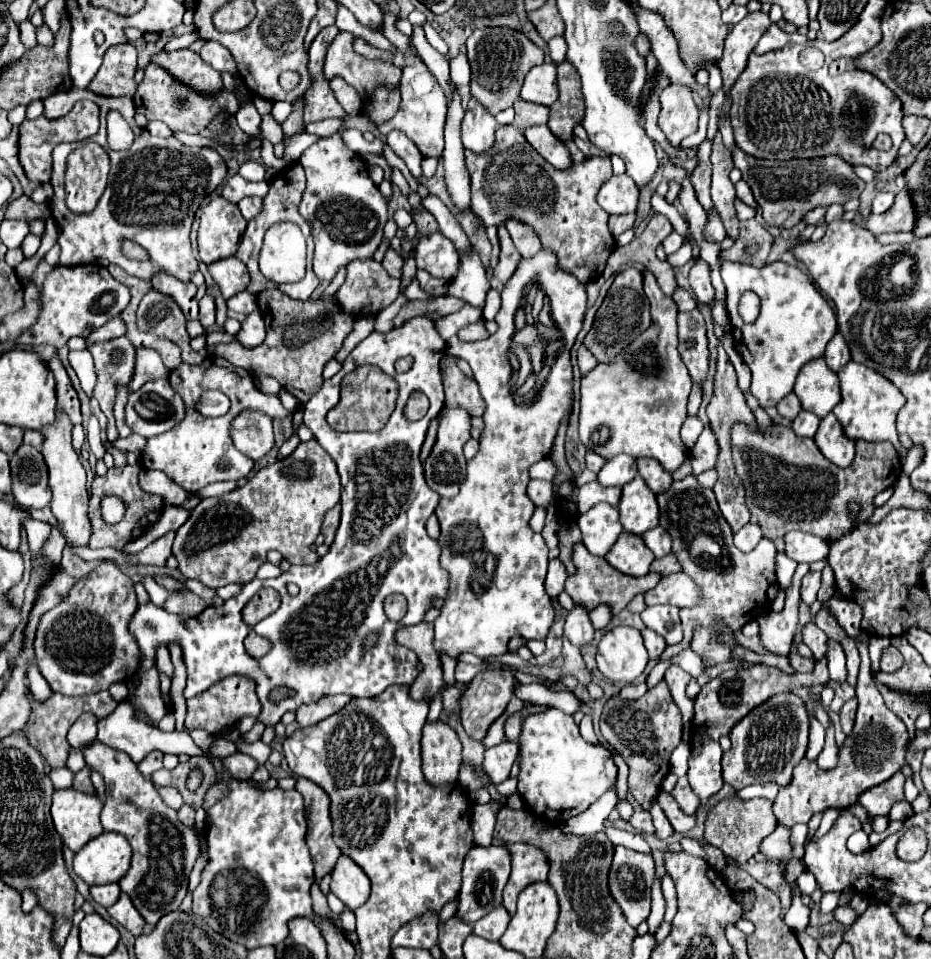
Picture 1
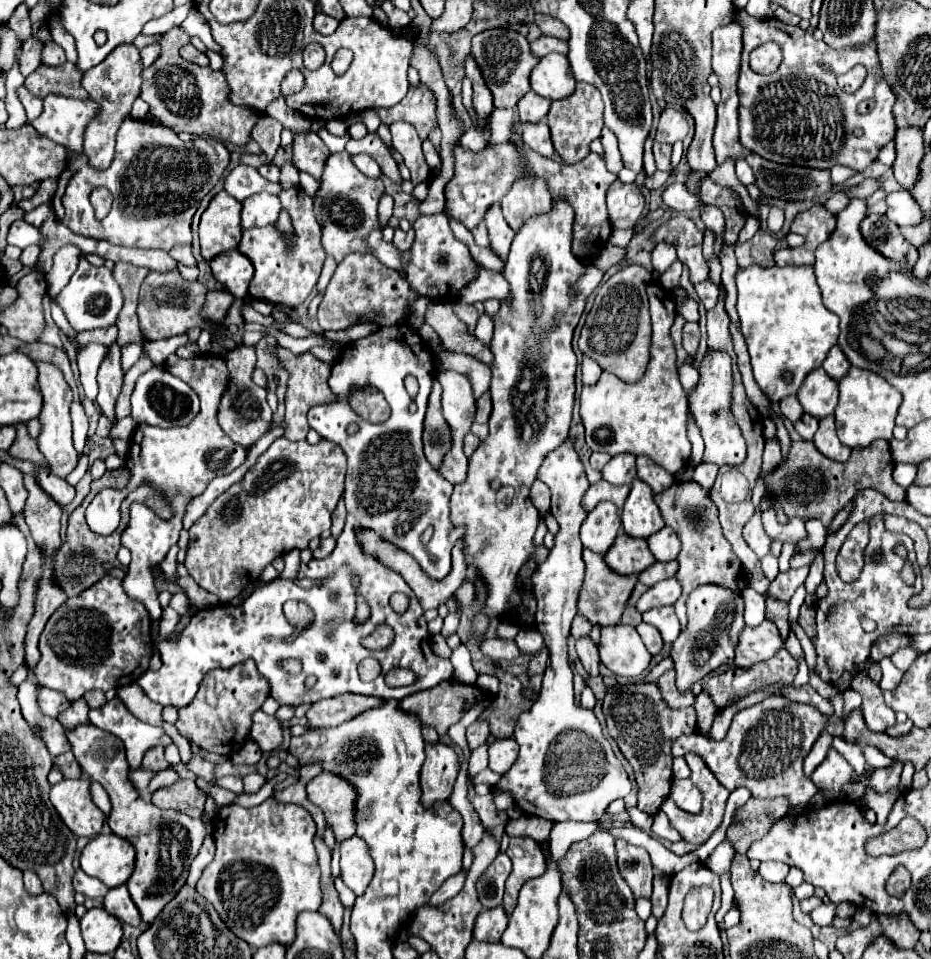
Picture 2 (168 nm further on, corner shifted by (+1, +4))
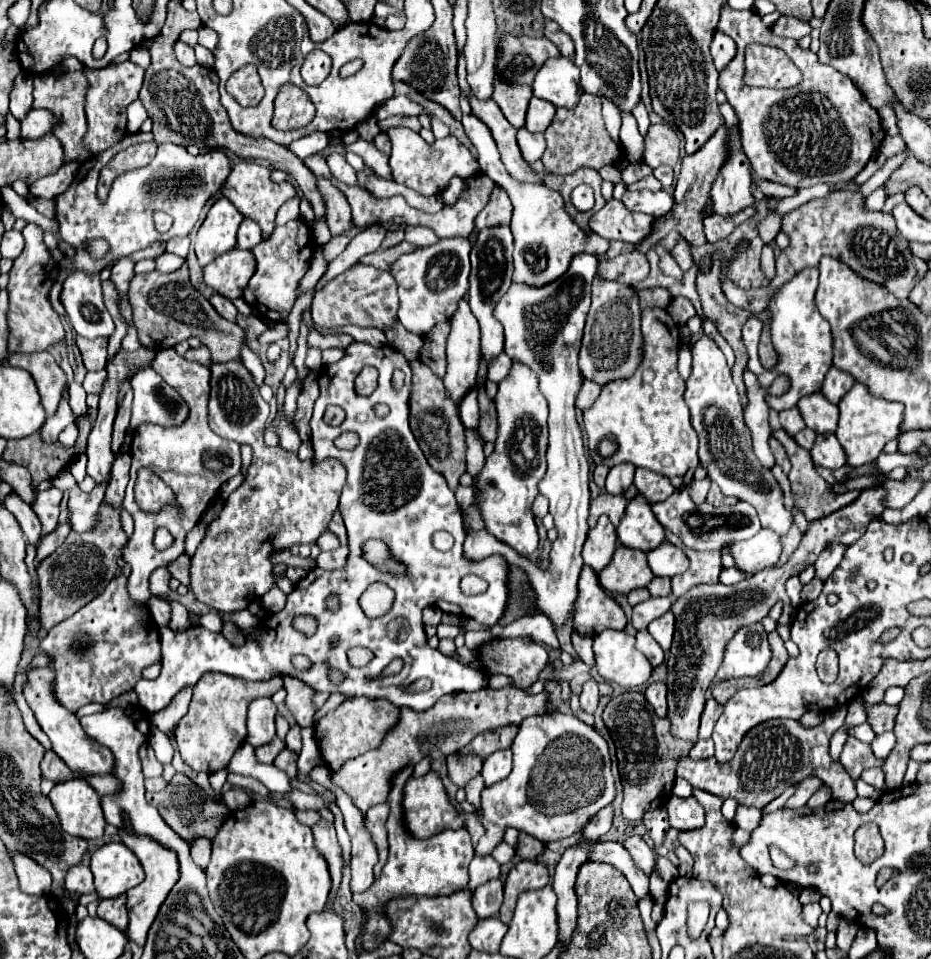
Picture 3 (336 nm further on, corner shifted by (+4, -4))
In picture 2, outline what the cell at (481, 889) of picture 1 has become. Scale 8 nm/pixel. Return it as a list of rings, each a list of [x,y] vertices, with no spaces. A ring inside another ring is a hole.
[[[499,853],[491,863],[491,867],[477,881],[479,899],[485,909],[493,909],[503,903],[503,889],[509,873],[511,873],[511,859],[505,853]]]

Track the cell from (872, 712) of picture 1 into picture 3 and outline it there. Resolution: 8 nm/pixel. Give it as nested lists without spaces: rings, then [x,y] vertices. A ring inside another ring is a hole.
[[[864,703],[866,713],[868,713],[868,723],[872,725],[872,729],[876,733],[884,733],[884,731],[892,731],[894,727],[894,717],[898,713],[896,705],[886,705],[886,703]]]

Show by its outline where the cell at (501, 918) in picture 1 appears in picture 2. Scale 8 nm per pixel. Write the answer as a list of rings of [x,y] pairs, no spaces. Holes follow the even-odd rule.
[[[503,907],[483,909],[477,915],[477,921],[473,927],[473,939],[495,943],[501,939],[505,929],[507,929],[507,913],[503,911]]]

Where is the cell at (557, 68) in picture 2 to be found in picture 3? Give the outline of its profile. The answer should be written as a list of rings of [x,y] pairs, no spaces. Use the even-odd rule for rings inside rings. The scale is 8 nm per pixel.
[[[570,57],[548,59],[532,83],[534,97],[550,101],[556,107],[576,107],[580,99],[578,67]]]

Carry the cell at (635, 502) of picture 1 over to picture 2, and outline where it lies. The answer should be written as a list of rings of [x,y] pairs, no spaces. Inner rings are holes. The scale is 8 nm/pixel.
[[[639,479],[633,481],[631,493],[621,513],[621,523],[625,533],[637,539],[647,539],[665,527],[659,507],[653,501],[653,491],[647,487],[647,483]]]

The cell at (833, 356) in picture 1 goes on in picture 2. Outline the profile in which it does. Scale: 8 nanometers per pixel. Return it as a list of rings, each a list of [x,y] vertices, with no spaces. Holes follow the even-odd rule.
[[[835,345],[835,347],[829,351],[829,355],[827,355],[825,363],[823,363],[823,369],[825,369],[825,373],[831,375],[831,379],[839,381],[841,377],[845,377],[845,375],[849,373],[851,363],[849,363],[847,357],[843,355],[843,351]]]

